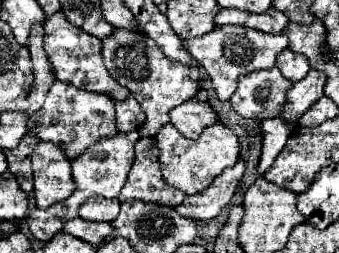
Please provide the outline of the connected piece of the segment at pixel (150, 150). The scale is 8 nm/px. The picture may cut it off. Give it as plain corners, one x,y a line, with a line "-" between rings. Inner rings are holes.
154,139
142,141
136,147
136,159
132,163
132,169
128,173
128,181
122,187
118,199
132,201
148,201
148,203
158,203
166,207
176,207
182,203
184,193
180,189
170,187
160,173
160,161
158,161
158,145

